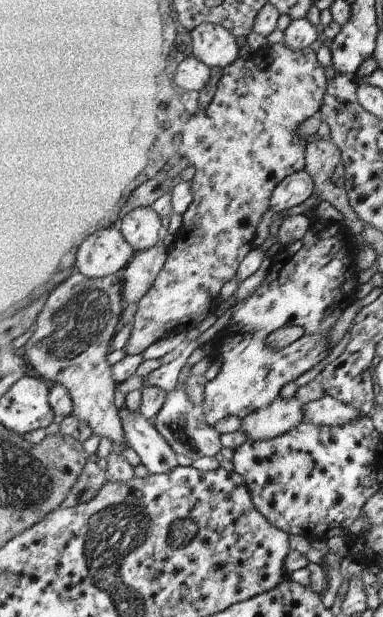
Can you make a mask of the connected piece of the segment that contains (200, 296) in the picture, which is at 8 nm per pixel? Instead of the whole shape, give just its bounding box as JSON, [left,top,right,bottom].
[124,42,327,355]

